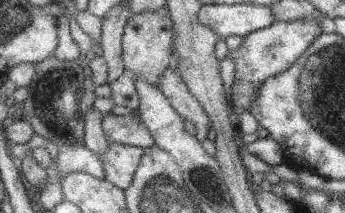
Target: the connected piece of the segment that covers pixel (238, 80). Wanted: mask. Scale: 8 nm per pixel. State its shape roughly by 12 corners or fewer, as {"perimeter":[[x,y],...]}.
{"perimeter":[[308,18],[249,32],[227,56],[231,106],[250,107],[320,33]]}

